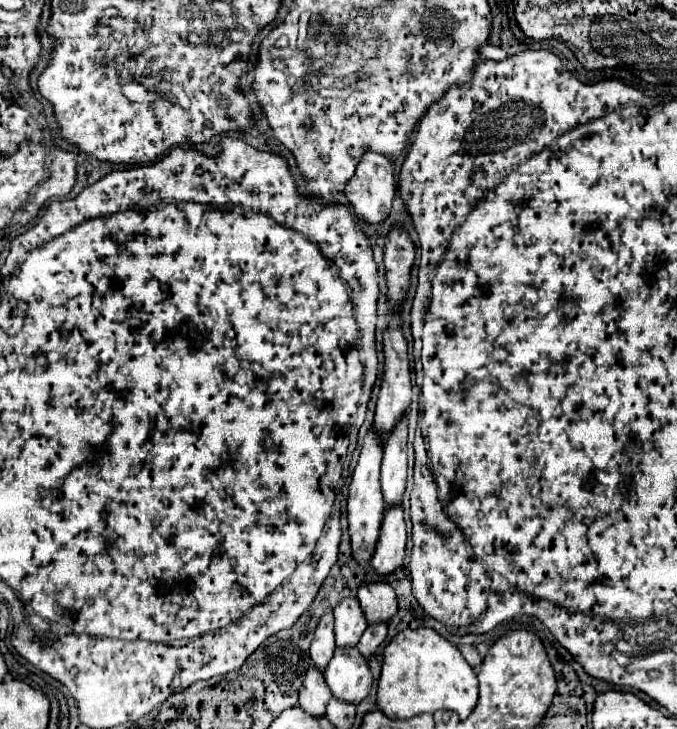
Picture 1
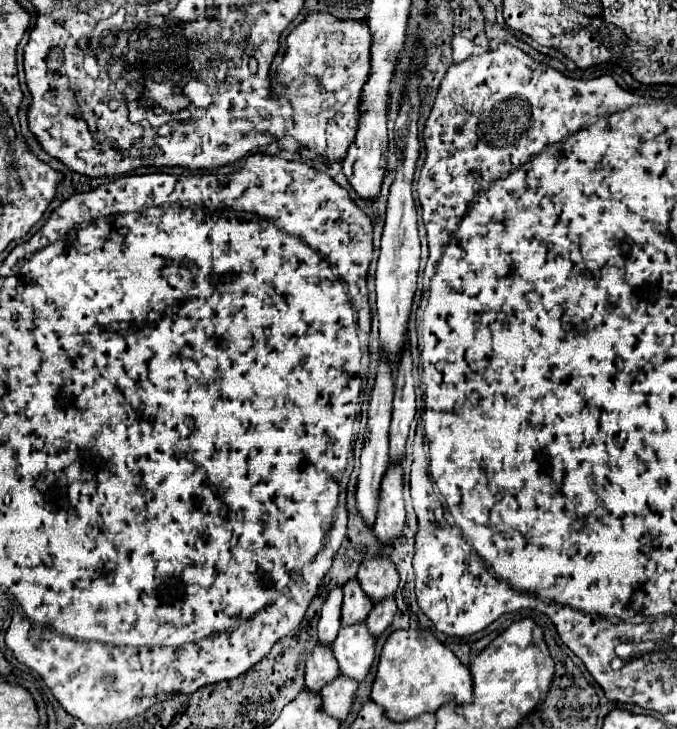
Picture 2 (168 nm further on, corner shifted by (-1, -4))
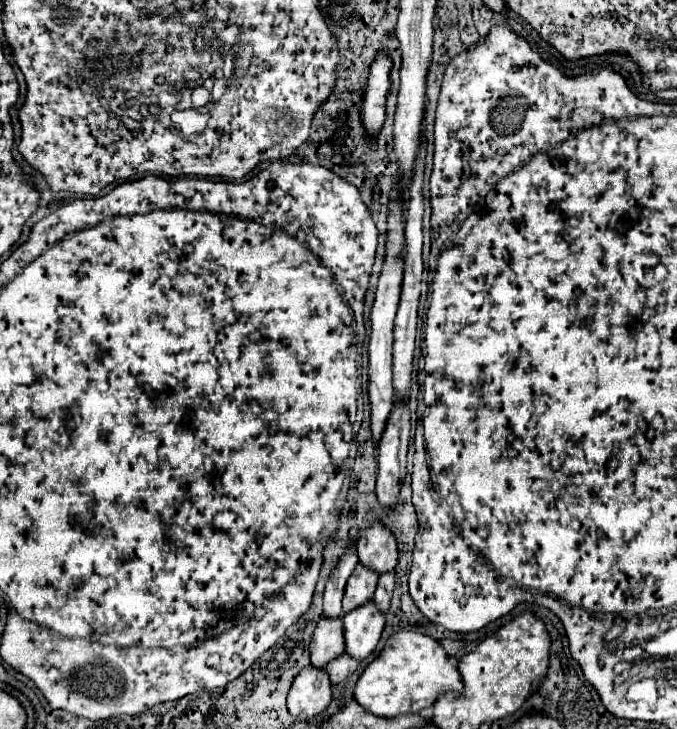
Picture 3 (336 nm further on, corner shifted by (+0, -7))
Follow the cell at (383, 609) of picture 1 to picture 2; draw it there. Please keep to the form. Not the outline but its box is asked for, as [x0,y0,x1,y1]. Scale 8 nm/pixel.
[358,556,398,602]

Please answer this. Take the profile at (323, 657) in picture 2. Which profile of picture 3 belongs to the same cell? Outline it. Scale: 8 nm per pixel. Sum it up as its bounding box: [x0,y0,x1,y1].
[311,617,343,669]

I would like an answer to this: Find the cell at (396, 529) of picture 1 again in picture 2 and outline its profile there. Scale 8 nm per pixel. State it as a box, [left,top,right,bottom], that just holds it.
[374,462,406,544]

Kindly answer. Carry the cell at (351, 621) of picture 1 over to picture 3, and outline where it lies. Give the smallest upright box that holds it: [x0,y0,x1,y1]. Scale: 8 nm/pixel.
[343,565,377,613]

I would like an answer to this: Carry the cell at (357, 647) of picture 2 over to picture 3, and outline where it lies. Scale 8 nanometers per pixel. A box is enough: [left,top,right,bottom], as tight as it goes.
[343,601,385,663]

